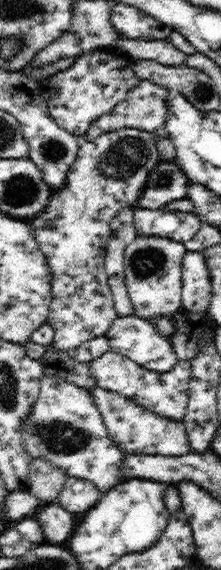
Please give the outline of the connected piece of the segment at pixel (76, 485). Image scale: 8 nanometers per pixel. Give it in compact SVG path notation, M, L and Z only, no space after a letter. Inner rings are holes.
M68 476L65 486L57 498L57 505L62 506L72 515L81 514L81 512L93 508L101 498L101 491L93 485L93 482Z

